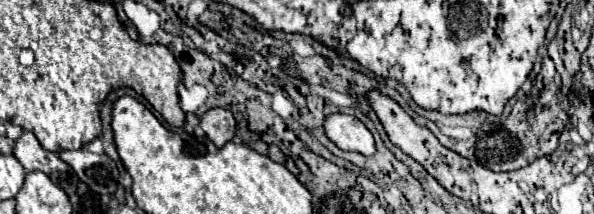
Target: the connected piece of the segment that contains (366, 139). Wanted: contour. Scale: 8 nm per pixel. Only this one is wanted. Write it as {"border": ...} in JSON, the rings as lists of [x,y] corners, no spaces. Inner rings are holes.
{"border":[[[330,114],[324,122],[324,128],[328,138],[340,150],[358,152],[364,156],[372,156],[376,152],[374,136],[358,118],[352,118],[346,114]]]}

